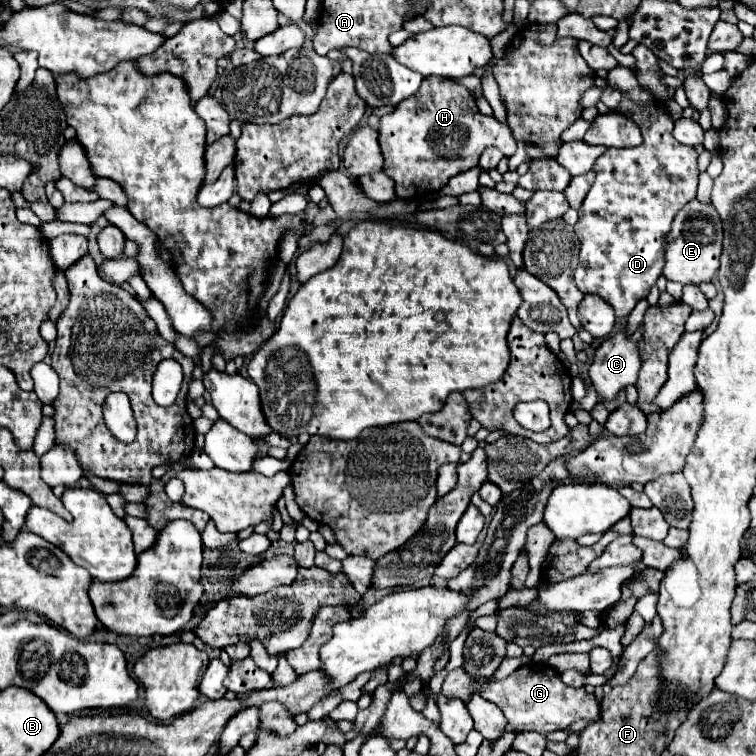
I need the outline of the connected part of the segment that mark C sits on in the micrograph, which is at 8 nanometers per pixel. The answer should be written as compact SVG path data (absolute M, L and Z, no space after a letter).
M641 328L633 336L627 336L623 330L623 332L609 336L607 340L603 340L603 344L595 352L591 366L589 366L589 380L591 380L593 388L597 390L597 402L615 400L619 390L623 390L627 384L637 382L637 372L641 366L641 358L639 358L639 350L637 350L639 340L641 340Z

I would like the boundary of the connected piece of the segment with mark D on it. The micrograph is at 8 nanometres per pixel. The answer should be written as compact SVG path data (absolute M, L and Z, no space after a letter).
M637 46L633 50L633 56L637 58L637 80L643 88L651 92L655 102L647 106L637 106L623 94L621 108L631 110L627 114L637 122L637 126L643 132L643 144L635 148L608 148L603 156L599 156L593 164L595 182L579 208L579 222L575 224L575 234L581 242L581 254L579 254L579 266L575 268L575 284L583 294L595 294L603 298L617 316L619 326L627 322L629 312L635 308L635 304L651 292L657 278L663 272L663 250L667 244L667 234L671 230L671 222L675 214L695 198L697 192L697 152L691 146L679 144L671 132L673 132L673 118L667 112L667 86L661 82L661 70L657 66L657 56L647 50L645 46Z

